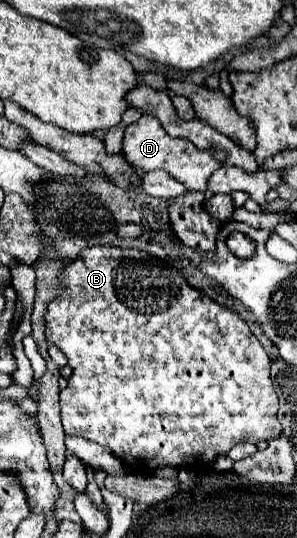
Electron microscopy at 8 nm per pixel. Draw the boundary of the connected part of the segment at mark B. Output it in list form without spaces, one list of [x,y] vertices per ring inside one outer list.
[[[85,248],[81,256],[69,264],[63,272],[65,292],[57,296],[47,308],[45,320],[47,320],[47,340],[55,344],[69,360],[69,366],[73,368],[73,374],[69,378],[69,384],[65,390],[59,392],[59,404],[61,404],[61,422],[67,436],[81,436],[89,442],[97,442],[111,450],[125,466],[137,470],[137,472],[153,472],[159,466],[211,466],[215,458],[221,454],[229,454],[229,450],[237,442],[259,442],[259,440],[271,440],[281,434],[281,424],[277,420],[277,394],[273,388],[273,382],[269,378],[269,356],[265,354],[259,340],[251,334],[249,326],[239,318],[237,312],[219,306],[213,302],[207,294],[187,284],[183,274],[173,268],[171,264],[143,252],[143,250],[123,250],[123,248]]]

